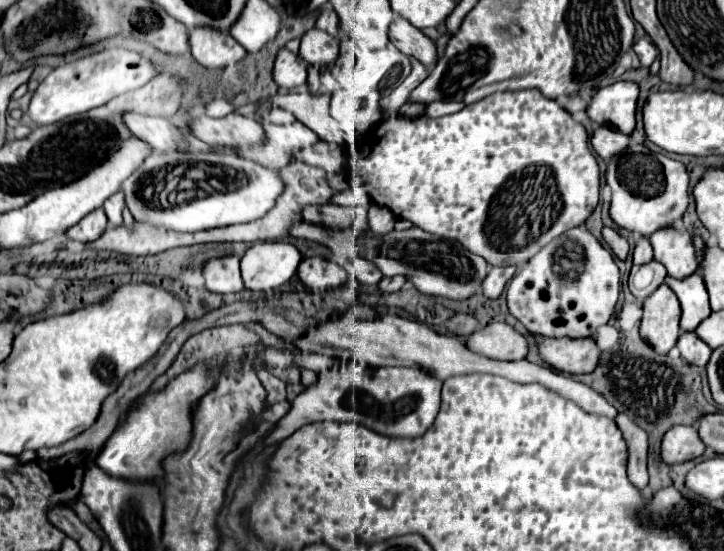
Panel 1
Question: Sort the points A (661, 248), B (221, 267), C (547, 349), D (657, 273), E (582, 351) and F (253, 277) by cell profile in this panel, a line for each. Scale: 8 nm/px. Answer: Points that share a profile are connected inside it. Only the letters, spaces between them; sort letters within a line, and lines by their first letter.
A
B
C E
D
F

